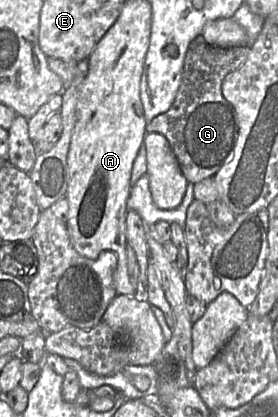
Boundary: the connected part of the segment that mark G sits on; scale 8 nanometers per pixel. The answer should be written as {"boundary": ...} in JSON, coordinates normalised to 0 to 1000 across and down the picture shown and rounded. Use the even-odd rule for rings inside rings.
{"boundary":[[[723,82],[705,86],[676,110],[651,199],[619,254],[529,295],[525,317],[594,326],[662,424],[683,439],[770,422],[838,372],[856,331],[856,283],[802,230],[799,197],[817,177],[885,146],[896,120],[892,108],[766,110]]]}

